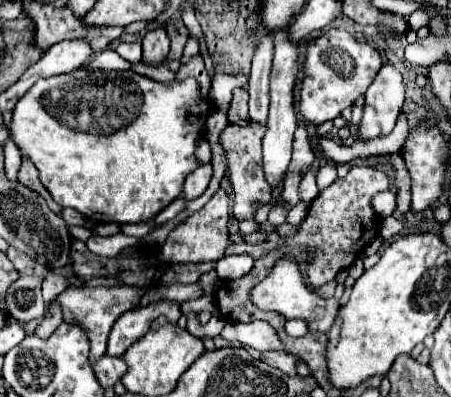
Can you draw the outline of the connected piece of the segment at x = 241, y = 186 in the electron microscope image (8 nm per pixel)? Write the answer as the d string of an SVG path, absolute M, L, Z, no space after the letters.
M250 122L246 128L238 126L226 126L220 134L220 146L226 152L226 172L230 176L234 194L236 194L236 218L238 220L252 220L256 214L254 202L268 202L272 198L272 190L264 180L264 170L262 170L262 136L264 136L264 126Z

